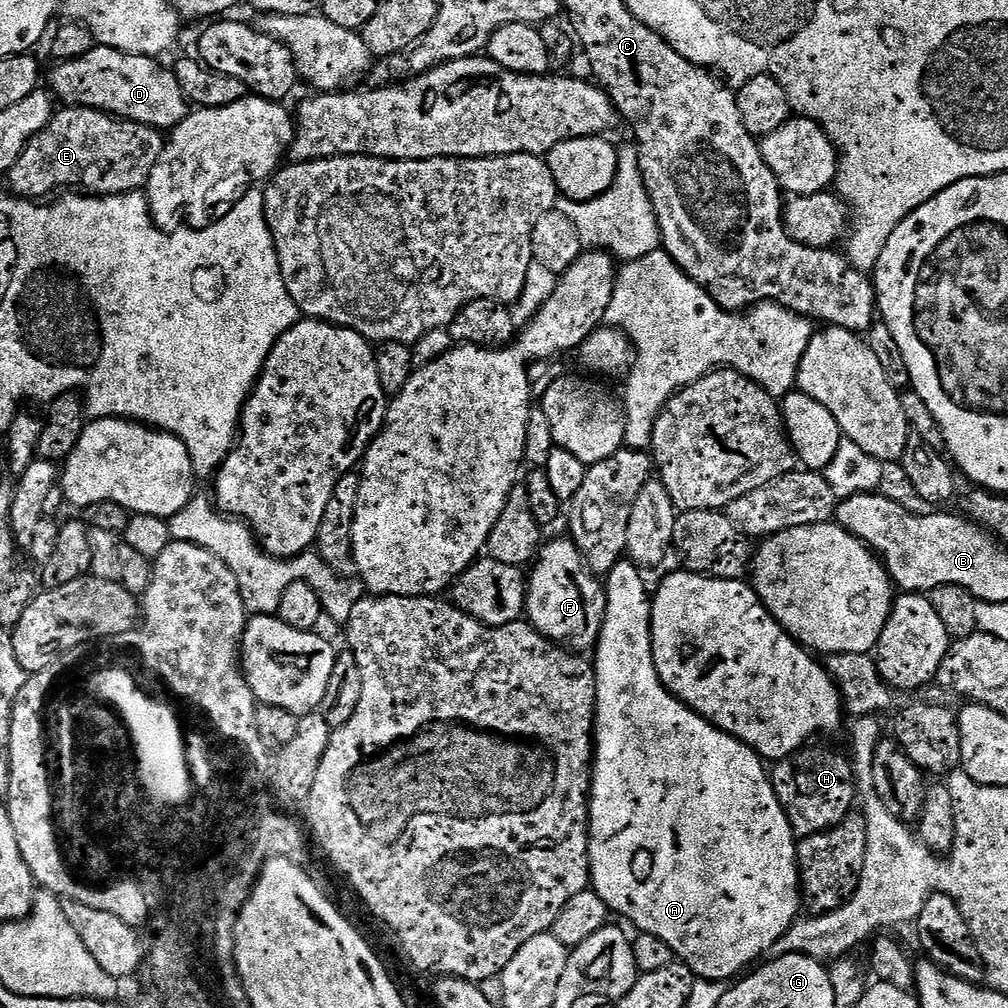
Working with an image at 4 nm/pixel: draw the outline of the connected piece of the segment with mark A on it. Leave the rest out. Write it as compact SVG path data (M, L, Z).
M625 558L618 561L608 571L603 581L606 594L606 614L602 622L600 639L596 641L594 649L596 726L594 729L592 791L588 801L590 888L591 891L598 894L598 898L602 898L602 902L606 902L609 910L615 915L617 912L618 915L625 916L636 927L636 930L654 935L655 938L666 942L673 957L679 963L685 964L701 981L731 981L739 977L749 966L755 965L761 959L759 956L763 952L769 953L778 938L801 915L800 871L796 865L798 837L793 832L774 794L769 769L760 753L755 752L730 733L715 728L709 720L703 720L697 712L693 712L677 696L672 695L661 682L652 653L652 596L650 595L650 584L648 588L644 576L645 573L641 569Z

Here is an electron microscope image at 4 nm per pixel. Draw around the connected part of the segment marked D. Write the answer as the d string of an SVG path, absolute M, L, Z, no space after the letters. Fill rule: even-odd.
M94 46L82 58L57 63L56 69L49 76L47 73L46 84L49 84L47 87L51 95L57 101L64 100L60 102L65 105L97 108L100 112L109 112L110 115L119 116L122 120L133 120L151 128L171 130L188 117L190 105L184 97L182 86L178 86L175 71L171 67L163 68L160 63L159 59L151 56L135 56L113 48Z

